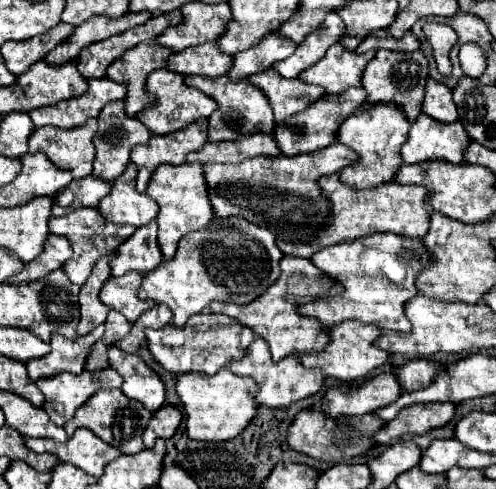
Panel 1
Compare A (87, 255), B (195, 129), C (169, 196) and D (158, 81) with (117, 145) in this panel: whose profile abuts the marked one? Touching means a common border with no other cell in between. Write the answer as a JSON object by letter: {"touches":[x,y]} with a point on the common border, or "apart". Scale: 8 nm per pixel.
{"A":"apart","B":{"touches":[139,144]},"C":"apart","D":{"touches":[144,124]}}

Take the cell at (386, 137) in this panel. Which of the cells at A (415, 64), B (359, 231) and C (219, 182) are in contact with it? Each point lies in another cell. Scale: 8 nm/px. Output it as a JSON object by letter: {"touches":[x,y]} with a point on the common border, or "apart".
{"A":{"touches":[394,103]},"B":{"touches":[362,188]},"C":{"touches":[353,150]}}

